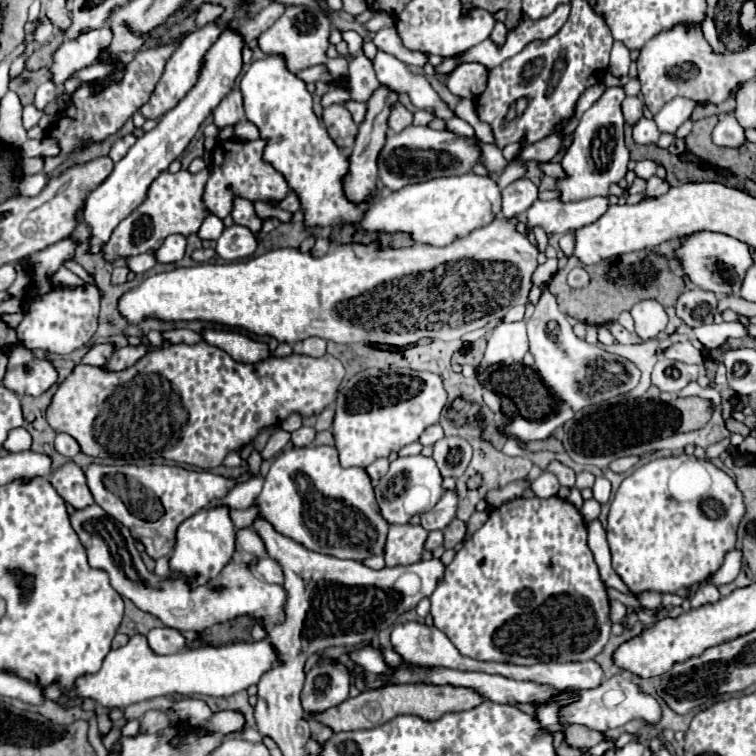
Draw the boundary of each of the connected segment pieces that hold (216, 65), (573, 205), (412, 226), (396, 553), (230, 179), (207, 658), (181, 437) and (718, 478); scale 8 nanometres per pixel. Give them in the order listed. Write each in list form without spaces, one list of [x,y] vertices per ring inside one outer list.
[[[224,28],[218,40],[212,44],[212,48],[206,52],[198,82],[194,88],[174,106],[170,112],[166,112],[158,124],[146,132],[144,136],[136,138],[136,144],[128,150],[128,154],[114,166],[112,174],[88,196],[86,208],[84,208],[84,222],[92,230],[92,252],[98,252],[110,238],[112,230],[124,220],[136,206],[140,206],[146,198],[146,190],[150,184],[168,170],[170,162],[174,162],[190,144],[202,122],[212,114],[212,110],[220,104],[220,100],[232,90],[236,76],[242,70],[242,48],[244,38],[238,30]]]
[[[596,196],[580,202],[562,200],[536,200],[526,212],[526,234],[534,226],[544,228],[546,234],[574,232],[590,222],[596,222],[608,210],[608,198]]]
[[[462,174],[450,178],[432,178],[428,182],[410,184],[396,192],[384,192],[374,198],[370,210],[362,216],[360,226],[368,232],[408,232],[416,242],[424,242],[430,246],[448,246],[452,240],[470,234],[482,226],[488,226],[500,214],[500,188],[494,178],[478,176],[478,174]]]
[[[404,524],[404,526],[390,526],[388,540],[386,540],[386,566],[408,566],[420,560],[424,552],[424,540],[428,532],[418,524]]]
[[[230,138],[230,140],[220,140],[214,146],[214,150],[210,152],[212,170],[202,194],[202,204],[210,214],[218,218],[226,218],[232,212],[234,198],[246,198],[250,202],[266,202],[266,204],[278,204],[280,200],[286,198],[286,194],[290,192],[290,186],[286,178],[282,178],[282,174],[274,170],[274,166],[270,166],[268,162],[262,162],[264,146],[266,142],[262,142],[262,138],[258,140]]]
[[[136,634],[128,640],[126,646],[110,650],[104,658],[100,672],[82,676],[76,680],[76,688],[64,696],[56,684],[44,688],[44,696],[62,706],[80,706],[84,698],[92,698],[104,708],[126,708],[134,702],[142,702],[166,694],[206,694],[206,696],[232,696],[240,690],[246,690],[250,684],[258,684],[260,676],[278,664],[276,652],[268,640],[260,642],[236,642],[220,646],[200,646],[188,648],[172,656],[158,656],[150,650],[144,634]]]
[[[206,342],[194,346],[164,344],[160,348],[152,348],[124,372],[104,372],[96,366],[76,366],[58,388],[46,416],[56,432],[74,436],[82,452],[88,456],[120,456],[132,462],[144,458],[164,458],[210,470],[220,466],[228,452],[238,452],[242,446],[250,444],[262,428],[276,426],[294,412],[302,418],[320,414],[326,406],[336,402],[342,378],[344,366],[330,354],[324,354],[322,358],[300,354],[290,354],[286,358],[270,356],[256,364],[242,364],[232,360],[224,350]]]
[[[680,454],[680,456],[668,456],[668,458],[658,458],[658,460],[652,460],[640,468],[636,468],[630,476],[624,478],[624,482],[620,484],[618,492],[614,494],[612,502],[610,502],[610,512],[608,512],[608,544],[610,544],[610,550],[612,550],[612,568],[614,572],[622,578],[622,582],[626,584],[628,592],[638,596],[640,592],[644,590],[652,590],[652,592],[660,592],[660,594],[666,594],[666,592],[678,592],[682,588],[690,588],[706,578],[710,578],[724,562],[724,556],[726,552],[730,552],[736,544],[736,528],[738,528],[738,522],[742,520],[746,508],[744,508],[744,500],[742,500],[742,494],[736,486],[736,482],[726,474],[722,472],[720,468],[716,468],[710,460],[698,460],[694,456],[688,456],[688,454]]]

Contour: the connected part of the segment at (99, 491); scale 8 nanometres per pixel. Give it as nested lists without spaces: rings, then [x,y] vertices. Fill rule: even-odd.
[[[90,464],[86,470],[86,478],[88,478],[88,488],[96,500],[96,504],[100,508],[104,508],[112,518],[120,520],[136,540],[140,540],[148,552],[148,556],[152,560],[158,560],[162,556],[168,556],[174,550],[174,534],[178,530],[178,526],[190,518],[192,514],[196,514],[198,510],[202,510],[204,506],[208,506],[212,500],[216,498],[224,498],[238,482],[242,482],[244,478],[238,480],[228,480],[222,478],[218,474],[212,472],[196,472],[196,470],[184,470],[180,466],[100,466],[100,464]],[[160,514],[158,520],[144,520]]]

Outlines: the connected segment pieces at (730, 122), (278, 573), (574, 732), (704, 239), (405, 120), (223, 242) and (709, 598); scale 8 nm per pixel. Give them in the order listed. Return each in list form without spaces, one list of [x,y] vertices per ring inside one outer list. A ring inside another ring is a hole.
[[[732,114],[720,116],[720,122],[714,126],[712,130],[712,140],[718,146],[730,146],[736,148],[740,146],[746,138],[744,138],[744,130],[742,126],[736,122],[736,118]]]
[[[266,556],[266,558],[260,558],[260,560],[256,562],[254,570],[256,570],[266,582],[270,582],[270,584],[282,584],[282,582],[284,582],[284,572],[282,572],[280,564],[274,562],[274,560],[268,558],[268,556]]]
[[[570,726],[566,730],[566,742],[570,746],[576,746],[576,748],[592,748],[600,740],[604,740],[604,736],[600,732],[592,732],[584,726]]]
[[[698,232],[694,236],[684,238],[682,248],[676,258],[682,264],[686,276],[700,288],[716,292],[716,294],[738,294],[744,274],[752,264],[752,248],[732,236],[716,234],[716,232]]]
[[[394,102],[394,106],[390,106],[390,118],[388,118],[390,130],[400,132],[410,124],[412,124],[412,112],[406,110],[400,102]]]
[[[244,226],[224,228],[222,236],[216,240],[216,254],[224,260],[240,260],[252,256],[256,250],[256,236]]]
[[[702,584],[692,596],[690,596],[690,606],[692,608],[700,608],[704,604],[710,604],[710,602],[716,602],[720,598],[720,592],[714,584]]]

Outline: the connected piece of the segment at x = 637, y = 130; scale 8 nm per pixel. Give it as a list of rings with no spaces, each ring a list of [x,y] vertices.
[[[642,118],[636,126],[634,126],[634,142],[636,144],[656,144],[660,138],[660,132],[654,124],[654,120]]]

